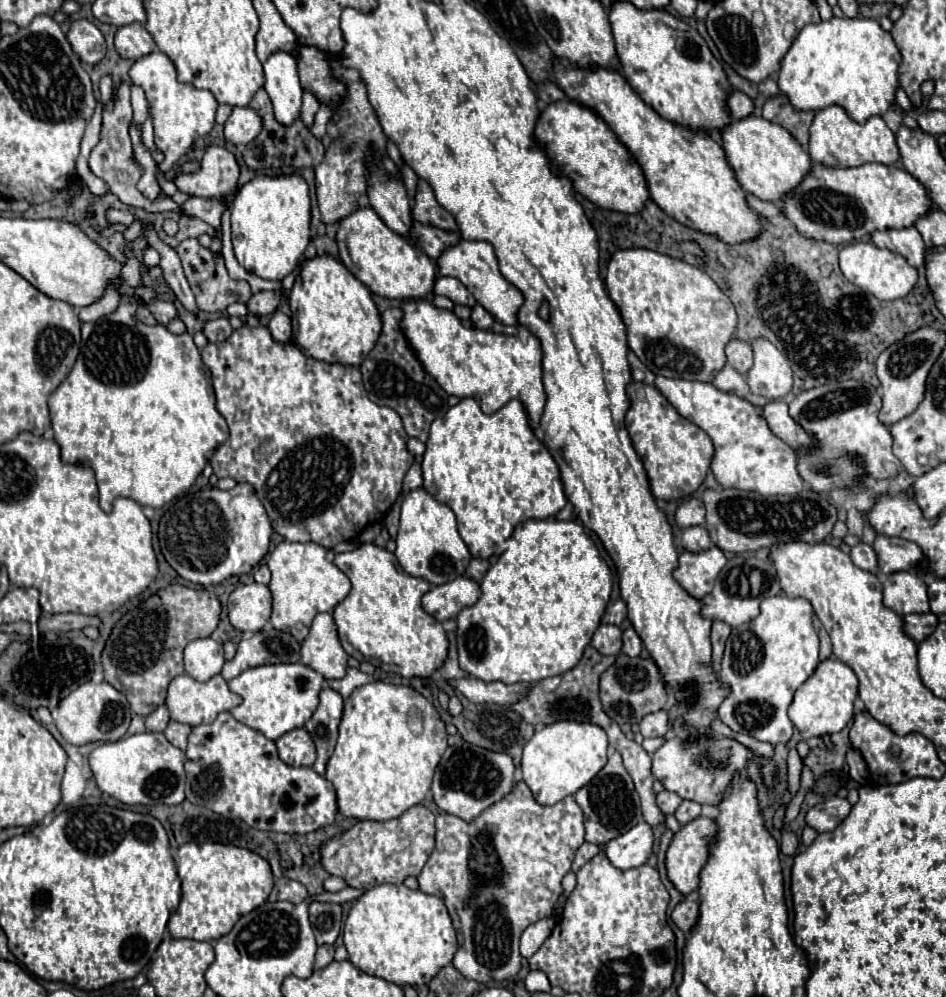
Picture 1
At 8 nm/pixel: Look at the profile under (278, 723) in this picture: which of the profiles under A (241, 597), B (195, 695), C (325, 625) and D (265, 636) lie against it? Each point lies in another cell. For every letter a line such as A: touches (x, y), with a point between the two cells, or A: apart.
A: apart
B: touches (237, 694)
C: touches (314, 670)
D: touches (262, 664)

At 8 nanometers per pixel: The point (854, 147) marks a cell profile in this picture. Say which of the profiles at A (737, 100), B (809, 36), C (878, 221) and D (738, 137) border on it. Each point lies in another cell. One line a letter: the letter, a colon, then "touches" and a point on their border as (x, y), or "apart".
A: apart
B: touches (848, 114)
C: touches (854, 166)
D: touches (809, 157)

